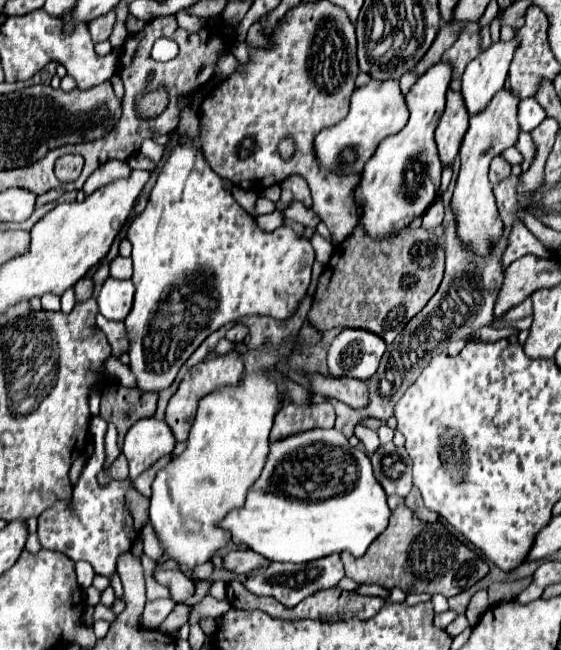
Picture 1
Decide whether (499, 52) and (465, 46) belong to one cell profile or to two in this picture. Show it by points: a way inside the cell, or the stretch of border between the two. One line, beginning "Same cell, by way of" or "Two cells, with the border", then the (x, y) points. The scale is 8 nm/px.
Two cells, with the border (461, 92), (462, 75), (464, 74), (464, 71), (466, 71), (468, 63), (470, 63), (472, 59), (475, 59), (481, 52)

